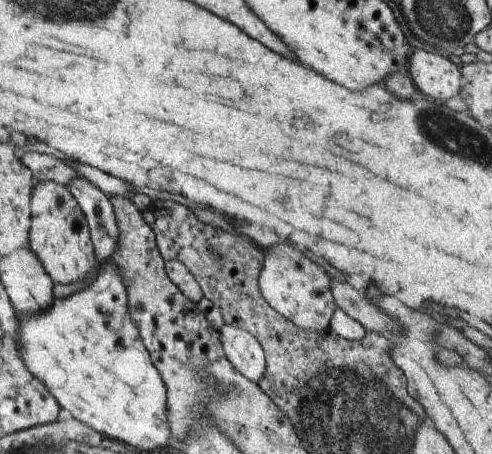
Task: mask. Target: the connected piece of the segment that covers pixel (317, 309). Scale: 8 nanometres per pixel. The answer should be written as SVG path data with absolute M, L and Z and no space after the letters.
M282 243L264 248L264 255L258 284L260 294L269 307L302 330L308 332L327 330L337 306L329 289L331 277L325 269L313 263L300 251L296 251L294 247Z

